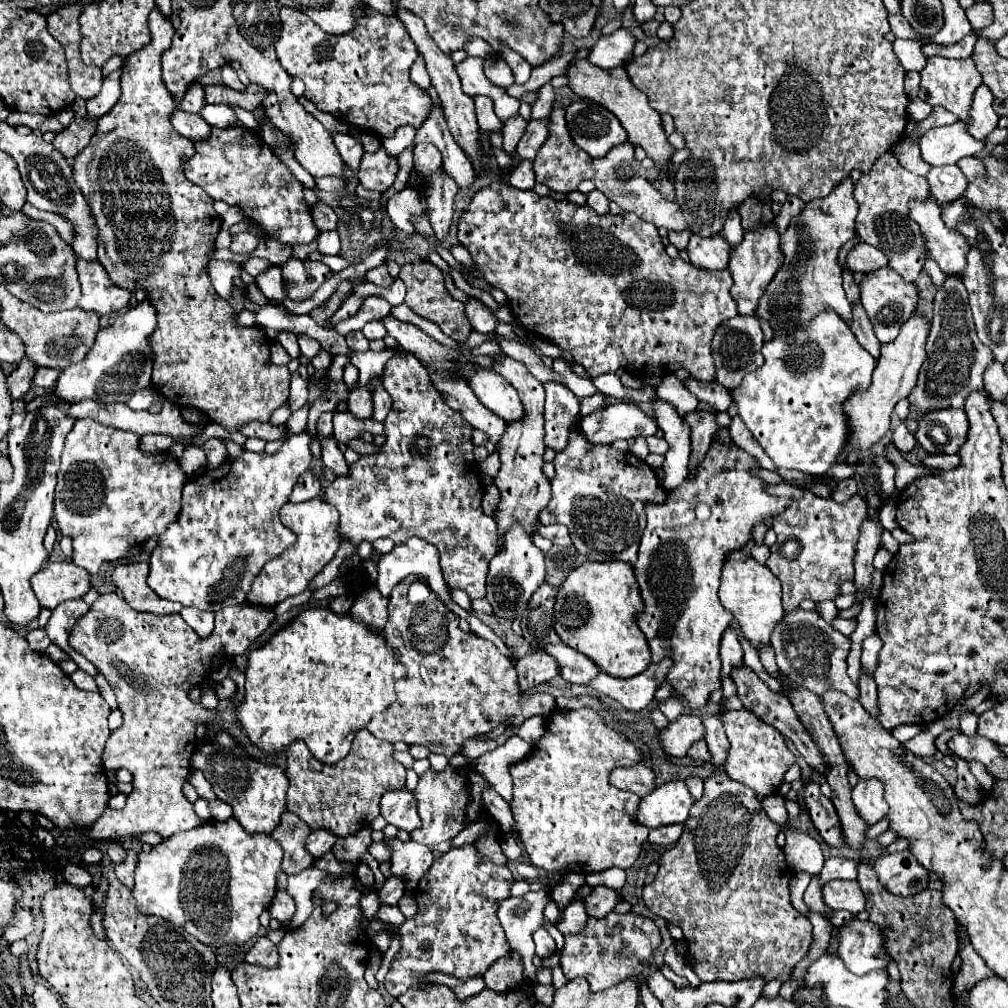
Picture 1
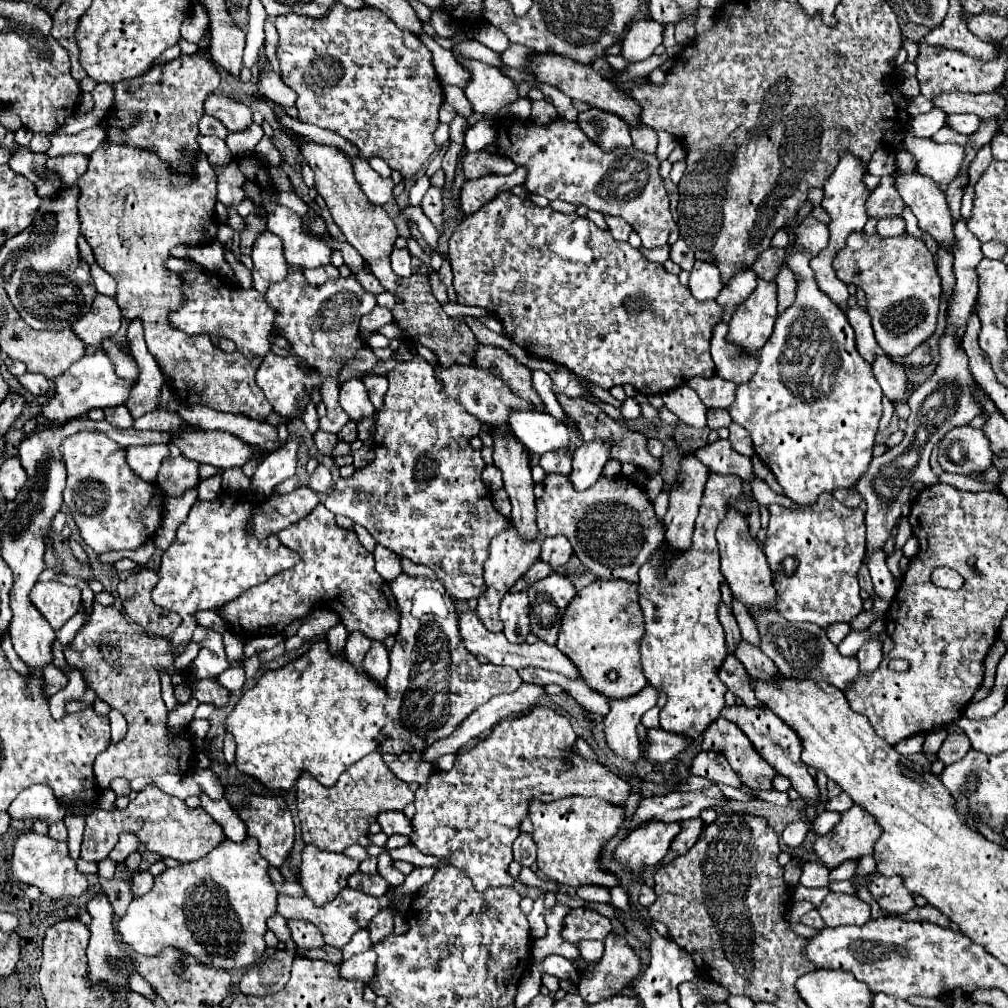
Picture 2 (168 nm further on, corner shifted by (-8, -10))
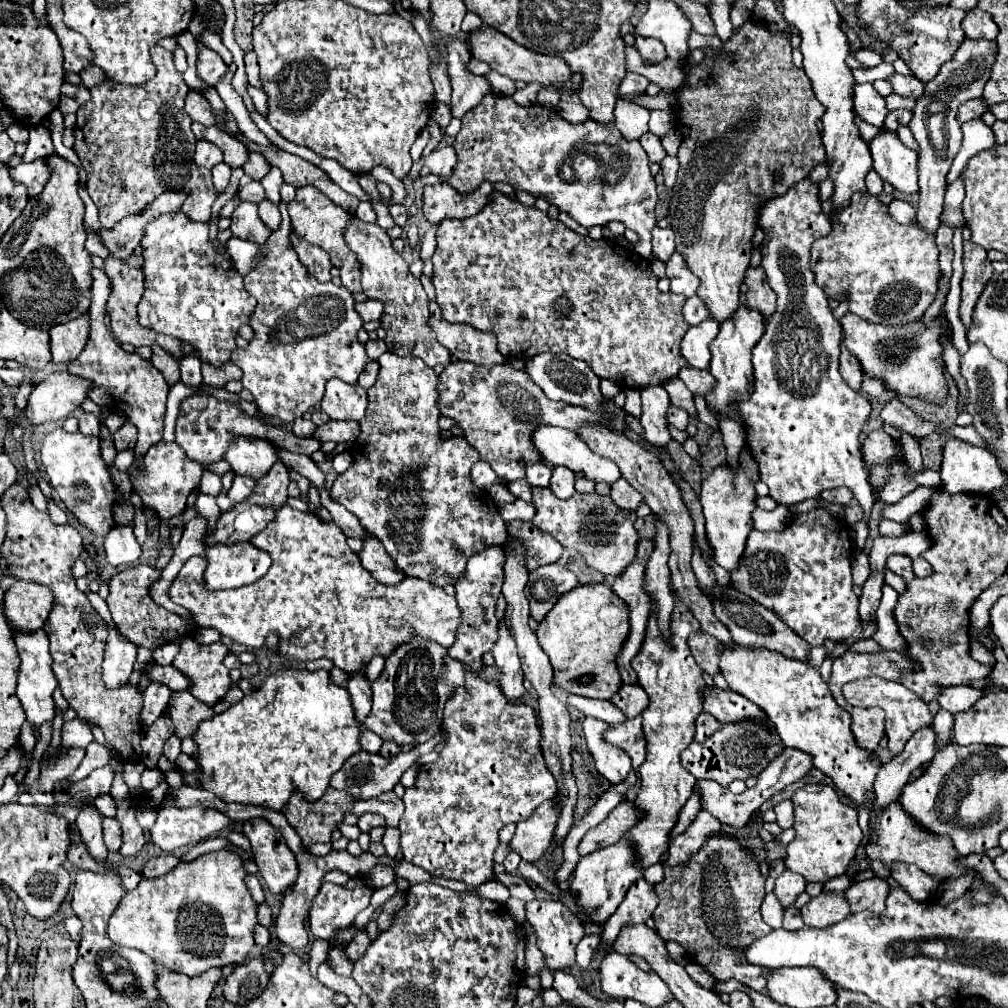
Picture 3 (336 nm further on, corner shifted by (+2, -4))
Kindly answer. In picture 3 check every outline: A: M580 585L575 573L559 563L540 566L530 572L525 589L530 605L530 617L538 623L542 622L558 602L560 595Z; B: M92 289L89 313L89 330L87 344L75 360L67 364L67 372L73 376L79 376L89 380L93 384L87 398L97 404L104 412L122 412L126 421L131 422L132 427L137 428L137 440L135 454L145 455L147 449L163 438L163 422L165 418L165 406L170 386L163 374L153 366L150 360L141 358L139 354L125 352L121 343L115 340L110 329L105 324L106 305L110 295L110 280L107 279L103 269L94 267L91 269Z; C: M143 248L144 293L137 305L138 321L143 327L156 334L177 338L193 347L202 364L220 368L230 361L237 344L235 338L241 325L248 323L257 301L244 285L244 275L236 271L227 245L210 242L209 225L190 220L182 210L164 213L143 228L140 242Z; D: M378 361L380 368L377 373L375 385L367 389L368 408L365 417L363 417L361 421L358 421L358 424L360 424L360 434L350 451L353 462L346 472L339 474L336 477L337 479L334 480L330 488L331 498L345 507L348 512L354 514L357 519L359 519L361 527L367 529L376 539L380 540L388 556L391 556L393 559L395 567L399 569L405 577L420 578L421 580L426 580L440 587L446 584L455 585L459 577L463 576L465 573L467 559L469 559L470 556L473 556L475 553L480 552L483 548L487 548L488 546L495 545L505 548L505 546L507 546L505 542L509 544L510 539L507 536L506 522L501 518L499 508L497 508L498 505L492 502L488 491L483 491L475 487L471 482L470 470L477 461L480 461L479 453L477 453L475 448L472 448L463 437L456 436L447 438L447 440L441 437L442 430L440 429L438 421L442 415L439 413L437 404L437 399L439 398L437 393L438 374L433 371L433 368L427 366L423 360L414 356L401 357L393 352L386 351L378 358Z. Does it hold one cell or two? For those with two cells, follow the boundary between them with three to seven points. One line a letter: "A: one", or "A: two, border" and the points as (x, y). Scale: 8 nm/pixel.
A: one
B: one
C: one
D: one

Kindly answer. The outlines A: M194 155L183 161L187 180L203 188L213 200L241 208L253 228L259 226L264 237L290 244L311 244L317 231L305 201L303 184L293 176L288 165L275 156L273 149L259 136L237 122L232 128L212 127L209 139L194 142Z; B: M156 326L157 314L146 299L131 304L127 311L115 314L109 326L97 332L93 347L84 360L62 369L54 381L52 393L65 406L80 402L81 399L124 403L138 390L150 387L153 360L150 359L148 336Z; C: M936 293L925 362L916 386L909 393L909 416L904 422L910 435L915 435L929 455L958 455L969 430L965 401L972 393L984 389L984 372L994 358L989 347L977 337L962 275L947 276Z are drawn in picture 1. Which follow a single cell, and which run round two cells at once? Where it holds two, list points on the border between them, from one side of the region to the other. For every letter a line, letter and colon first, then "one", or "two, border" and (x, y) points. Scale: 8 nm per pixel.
A: one
B: one
C: two, border (963, 409), (951, 407), (943, 410), (930, 410), (919, 421), (915, 435)

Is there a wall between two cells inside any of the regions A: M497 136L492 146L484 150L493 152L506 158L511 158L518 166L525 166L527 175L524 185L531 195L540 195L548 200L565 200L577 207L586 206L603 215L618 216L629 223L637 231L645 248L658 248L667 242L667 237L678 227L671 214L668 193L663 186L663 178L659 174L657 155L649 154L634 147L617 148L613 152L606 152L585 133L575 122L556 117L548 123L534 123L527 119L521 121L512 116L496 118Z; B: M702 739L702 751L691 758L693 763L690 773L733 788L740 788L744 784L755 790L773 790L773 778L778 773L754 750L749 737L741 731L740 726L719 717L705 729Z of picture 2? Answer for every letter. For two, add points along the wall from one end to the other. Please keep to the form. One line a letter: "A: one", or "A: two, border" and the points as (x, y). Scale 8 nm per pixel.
A: one
B: two, border (702, 751), (709, 750), (720, 753), (742, 783)

